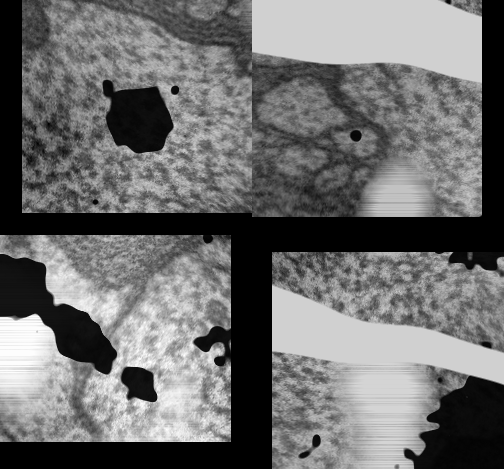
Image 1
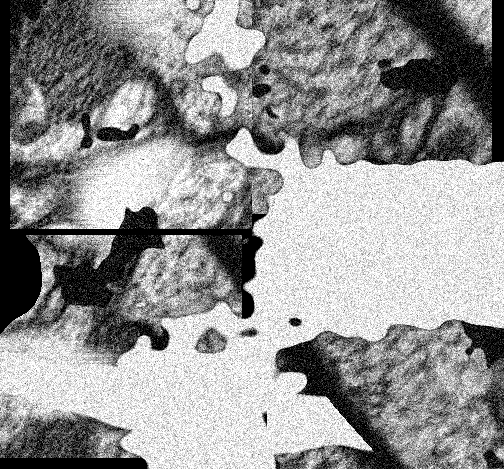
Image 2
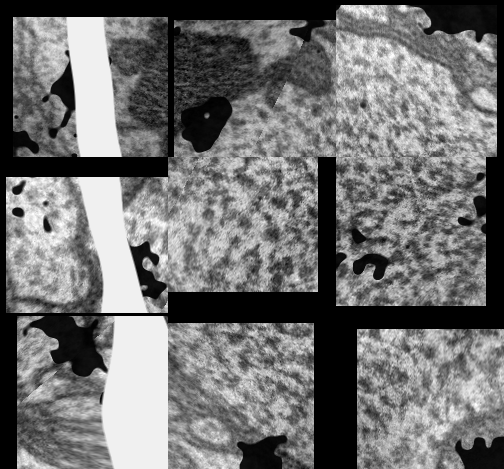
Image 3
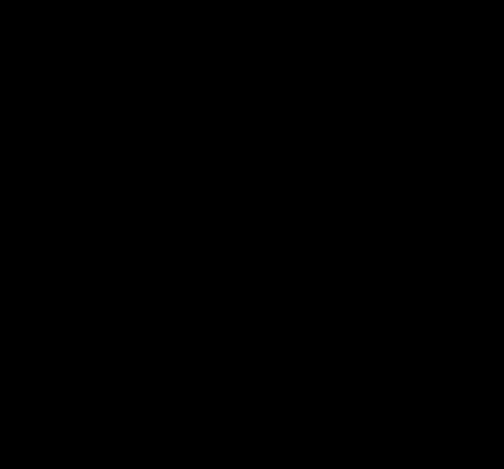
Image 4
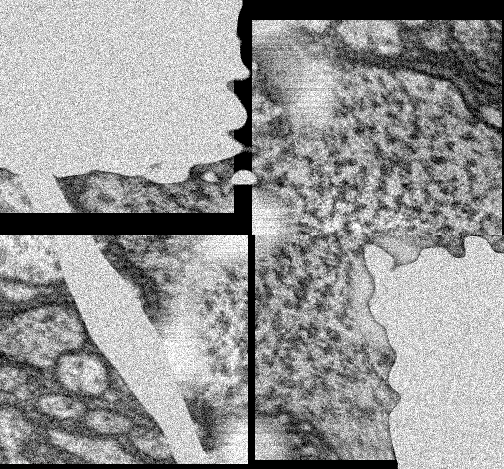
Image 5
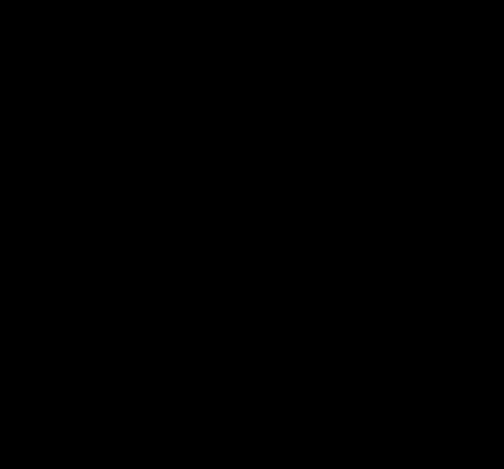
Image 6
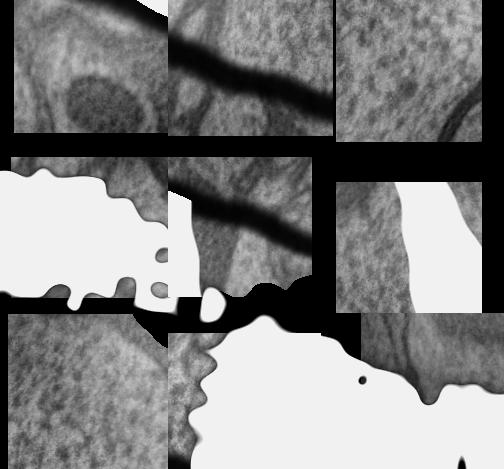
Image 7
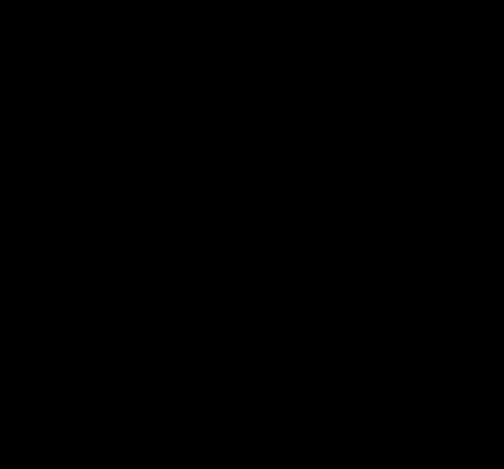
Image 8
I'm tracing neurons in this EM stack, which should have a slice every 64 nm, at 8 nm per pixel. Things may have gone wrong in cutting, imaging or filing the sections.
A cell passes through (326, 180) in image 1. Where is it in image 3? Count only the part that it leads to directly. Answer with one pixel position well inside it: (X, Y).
(88, 408)

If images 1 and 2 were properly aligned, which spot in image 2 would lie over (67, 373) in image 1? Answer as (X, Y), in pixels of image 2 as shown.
(165, 144)

